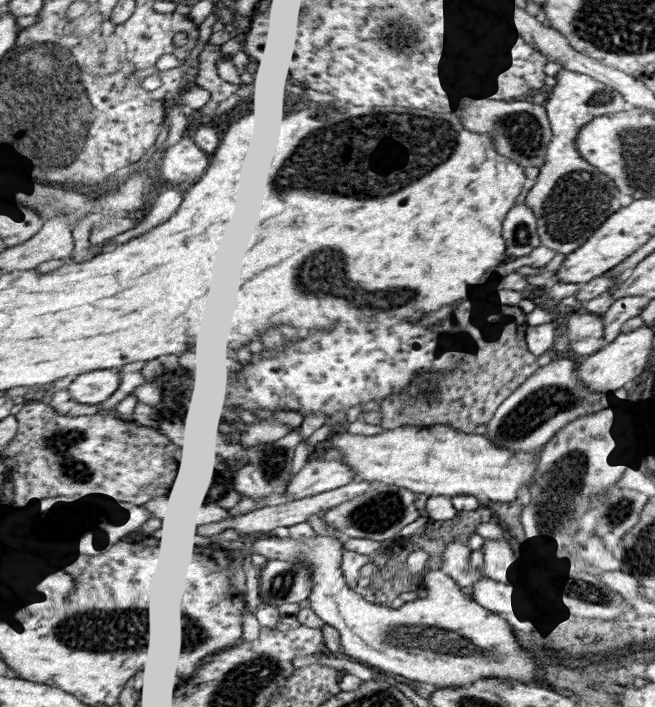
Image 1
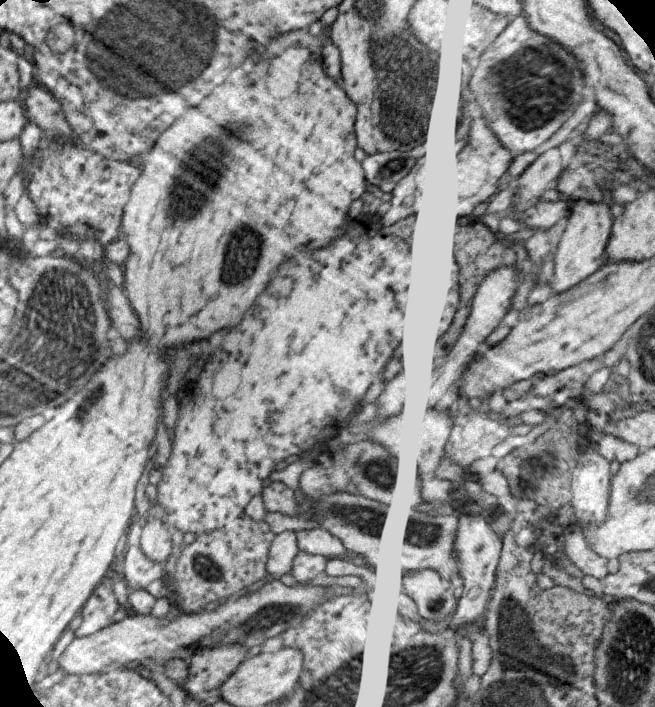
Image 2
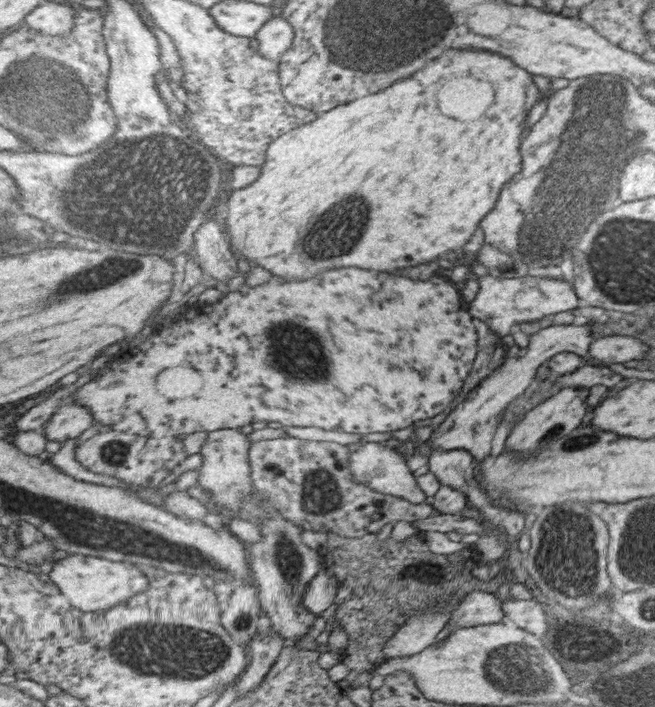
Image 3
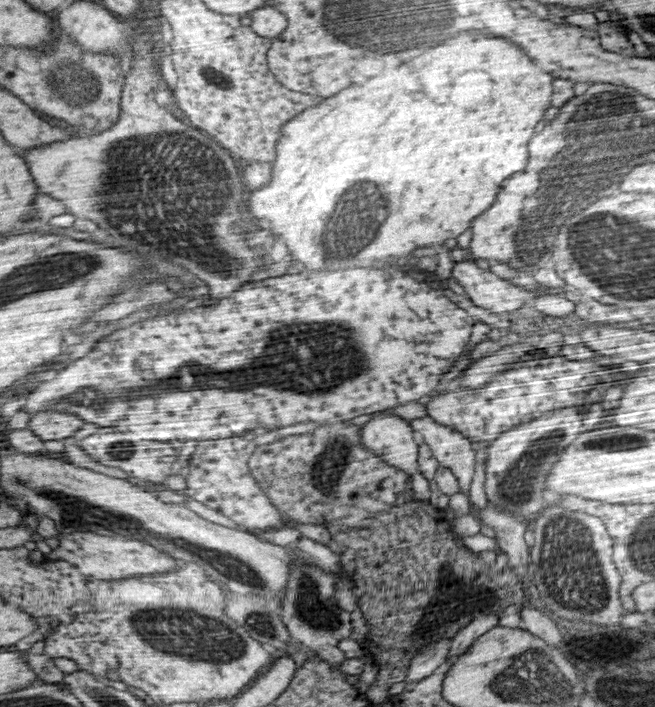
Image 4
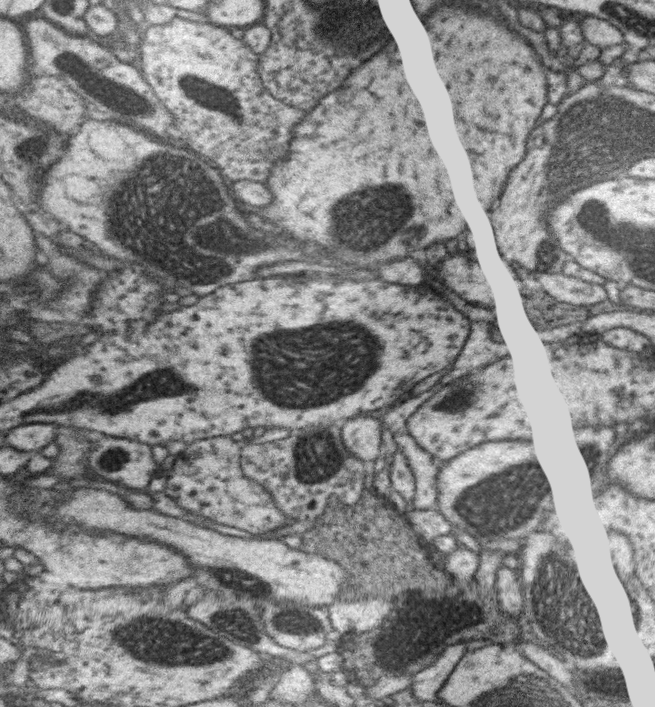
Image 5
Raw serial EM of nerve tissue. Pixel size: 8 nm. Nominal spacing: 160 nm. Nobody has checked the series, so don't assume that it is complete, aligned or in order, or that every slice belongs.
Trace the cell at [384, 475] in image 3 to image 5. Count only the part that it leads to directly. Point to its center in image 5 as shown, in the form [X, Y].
[363, 437]

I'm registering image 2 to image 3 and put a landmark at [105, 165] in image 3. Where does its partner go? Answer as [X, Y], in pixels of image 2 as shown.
[20, 336]

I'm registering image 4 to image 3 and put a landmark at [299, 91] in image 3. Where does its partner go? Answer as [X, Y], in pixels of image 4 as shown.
[287, 75]

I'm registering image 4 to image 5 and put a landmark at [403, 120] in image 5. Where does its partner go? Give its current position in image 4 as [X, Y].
[435, 107]

